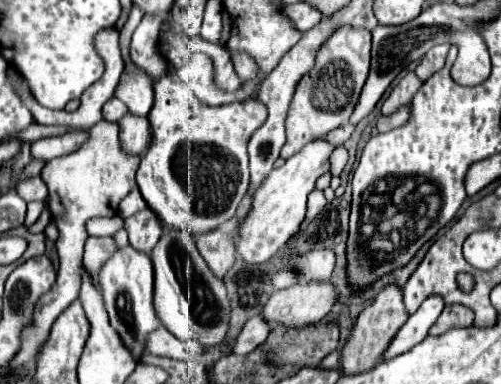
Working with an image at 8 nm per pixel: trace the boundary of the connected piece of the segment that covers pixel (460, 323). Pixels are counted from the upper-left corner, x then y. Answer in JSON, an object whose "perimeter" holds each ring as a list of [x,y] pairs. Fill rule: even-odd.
{"perimeter":[[[446,305],[438,321],[430,327],[430,335],[442,335],[452,327],[470,327],[474,323],[474,311],[466,305]]]}

